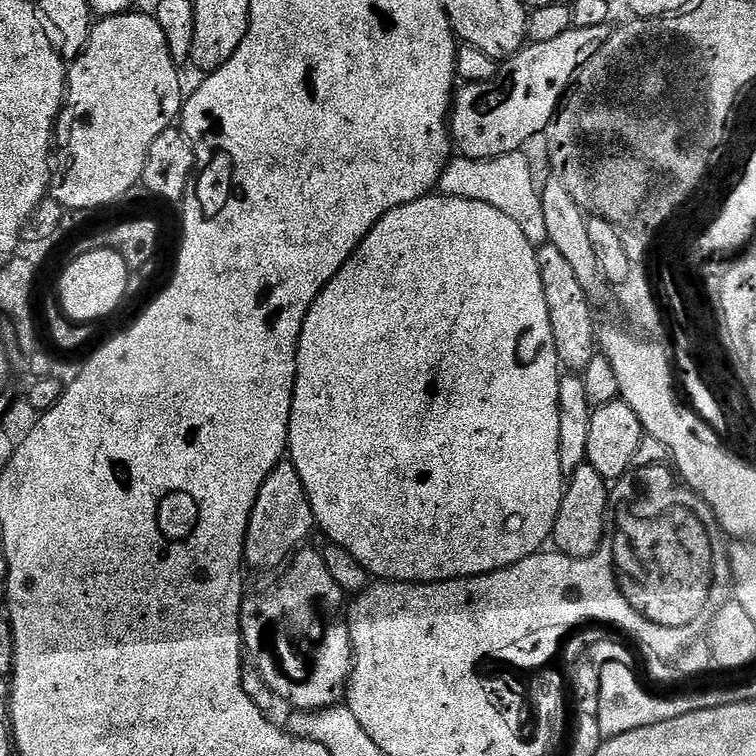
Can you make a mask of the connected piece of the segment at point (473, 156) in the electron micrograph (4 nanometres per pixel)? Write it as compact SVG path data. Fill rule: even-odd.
M594 26L594 30L572 27L566 30L566 34L561 34L550 42L529 43L521 48L497 67L494 78L477 84L464 84L455 93L450 113L450 135L455 151L471 160L493 160L511 152L521 151L527 140L534 139L539 132L541 135L555 120L573 80L586 62L593 58L598 42L607 40L609 35L609 29L605 26Z

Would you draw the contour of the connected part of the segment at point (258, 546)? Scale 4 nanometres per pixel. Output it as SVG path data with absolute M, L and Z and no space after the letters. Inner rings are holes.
M281 462L266 482L262 482L262 490L258 490L244 539L245 561L252 563L253 560L260 568L279 569L307 541L304 539L311 532L314 532L312 507L304 492L302 478L298 478L298 470L292 463Z

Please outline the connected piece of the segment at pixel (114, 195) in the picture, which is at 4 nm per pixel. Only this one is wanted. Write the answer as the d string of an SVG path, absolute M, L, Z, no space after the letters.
M139 10L123 12L120 16L105 16L97 19L92 26L92 32L88 35L88 44L84 51L71 61L68 68L68 83L66 85L66 95L62 105L62 111L58 117L58 148L66 152L68 166L60 175L56 175L50 182L50 196L59 202L64 209L84 209L87 212L93 212L94 209L114 203L116 200L121 201L123 196L136 184L141 181L145 162L149 150L154 146L154 138L162 134L167 128L173 127L180 119L180 113L184 107L186 92L180 89L180 72L181 69L170 58L170 46L166 46L166 34L162 34L162 26L158 26L155 15Z

